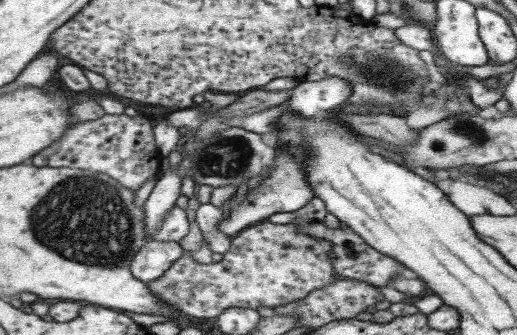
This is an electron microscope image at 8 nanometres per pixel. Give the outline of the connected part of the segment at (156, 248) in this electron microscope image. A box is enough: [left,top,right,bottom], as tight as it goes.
[131,240,183,283]

